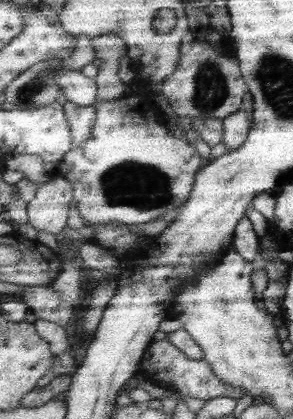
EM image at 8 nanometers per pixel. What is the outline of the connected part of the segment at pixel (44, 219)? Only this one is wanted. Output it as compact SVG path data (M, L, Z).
M53 176L47 184L39 186L35 200L29 204L29 224L35 230L49 232L61 238L63 228L69 224L71 204L75 202L75 186L67 178Z

